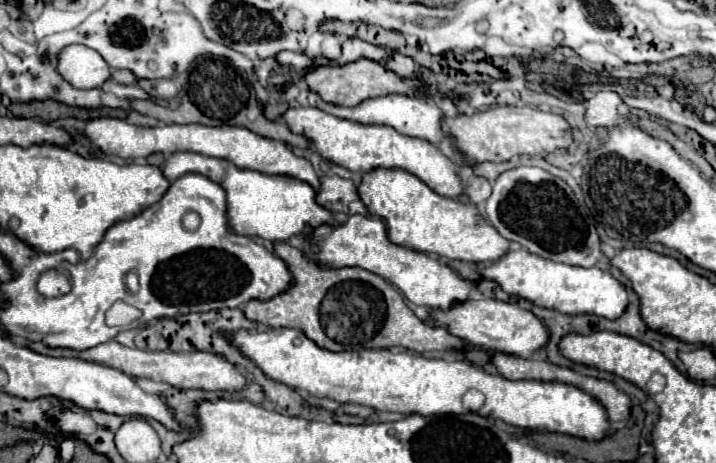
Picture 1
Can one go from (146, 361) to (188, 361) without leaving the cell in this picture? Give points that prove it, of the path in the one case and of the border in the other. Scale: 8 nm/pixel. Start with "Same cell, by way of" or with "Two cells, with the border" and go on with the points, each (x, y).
Same cell, by way of (166, 356)

